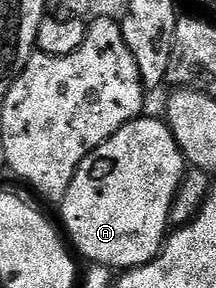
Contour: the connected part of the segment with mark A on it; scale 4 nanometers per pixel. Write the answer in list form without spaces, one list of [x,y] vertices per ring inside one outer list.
[[[141,115],[126,123],[117,133],[110,135],[102,147],[82,159],[70,183],[70,191],[66,191],[59,206],[64,216],[64,225],[68,228],[67,240],[74,249],[76,244],[75,252],[89,257],[89,262],[106,265],[113,271],[137,269],[139,265],[150,263],[159,255],[170,232],[172,204],[184,181],[186,162],[167,120],[160,118],[159,121],[156,117],[148,116]]]

